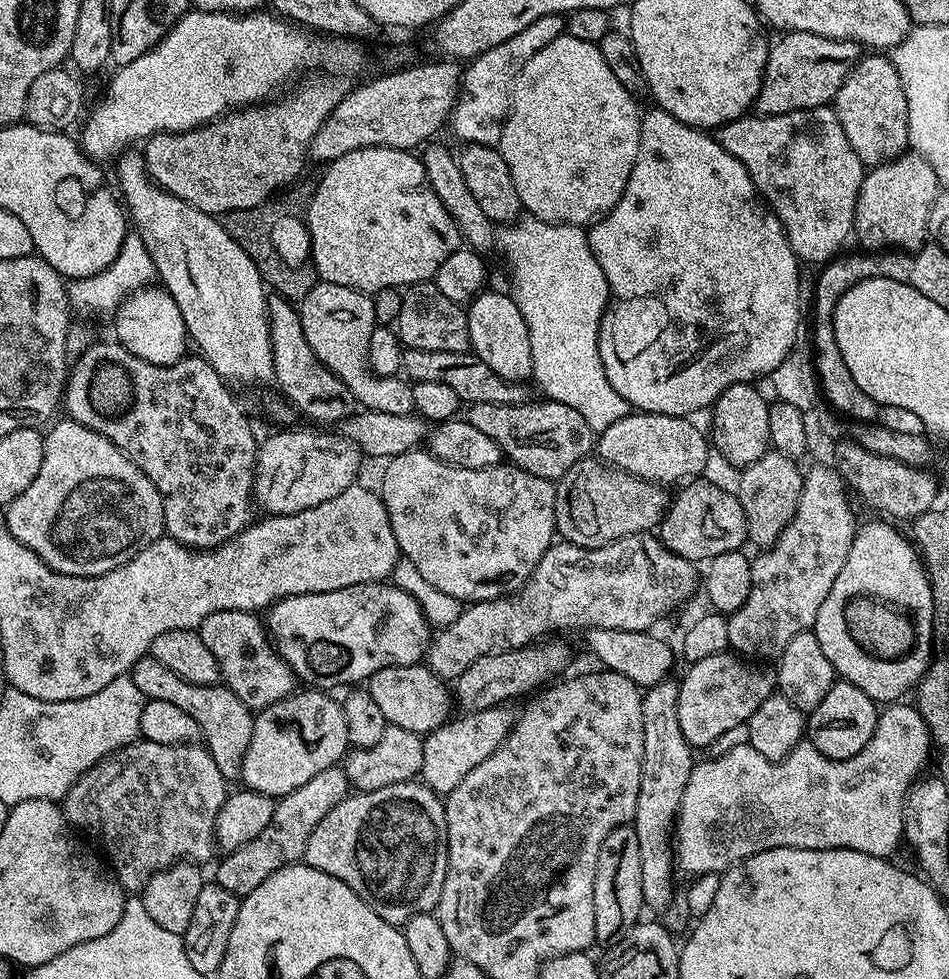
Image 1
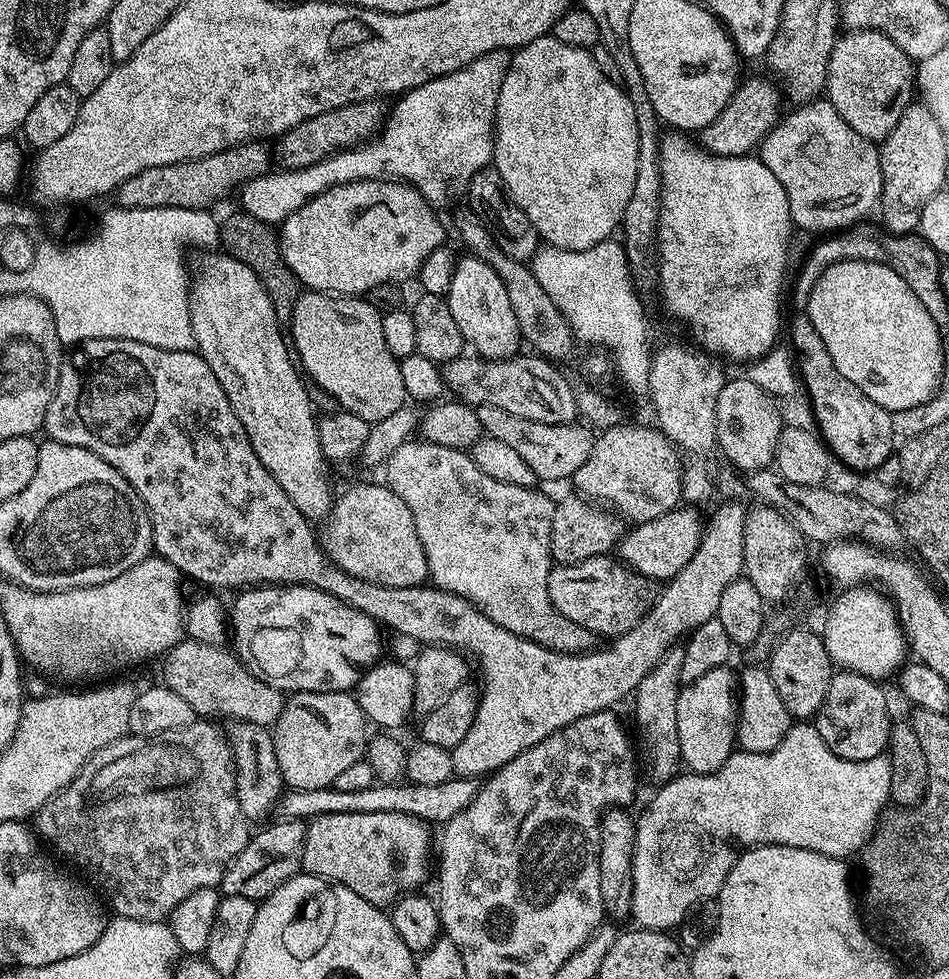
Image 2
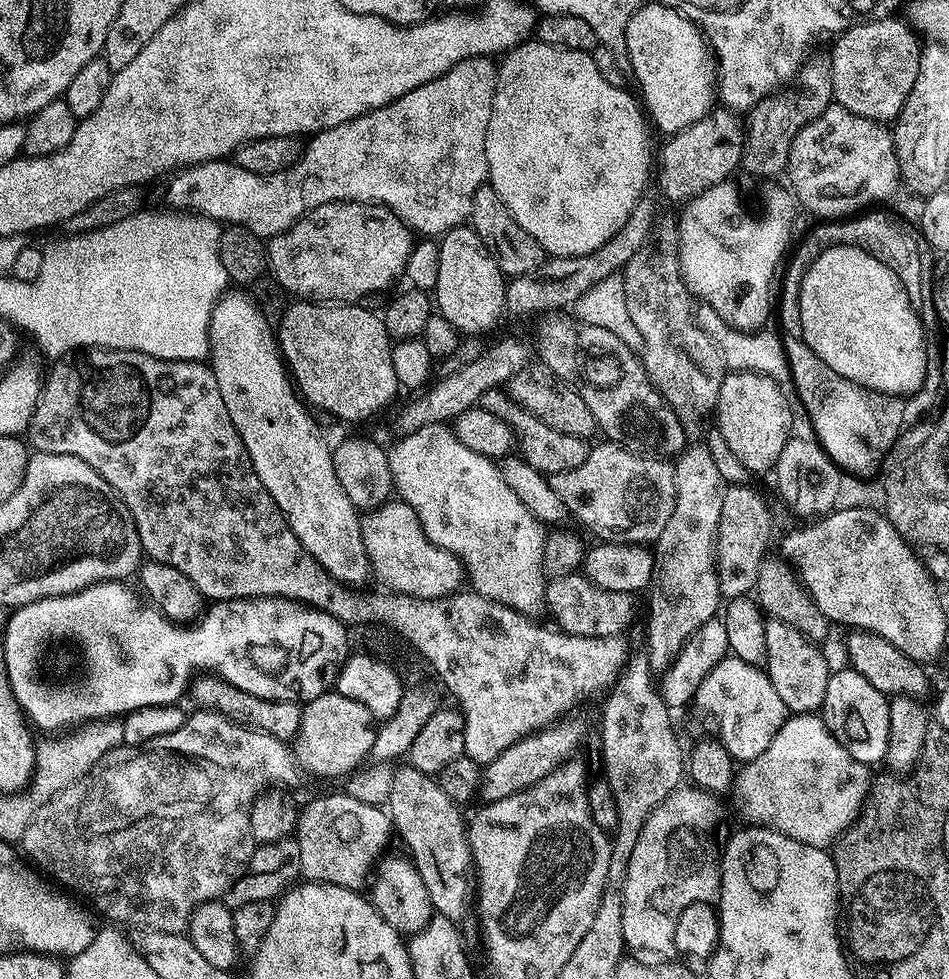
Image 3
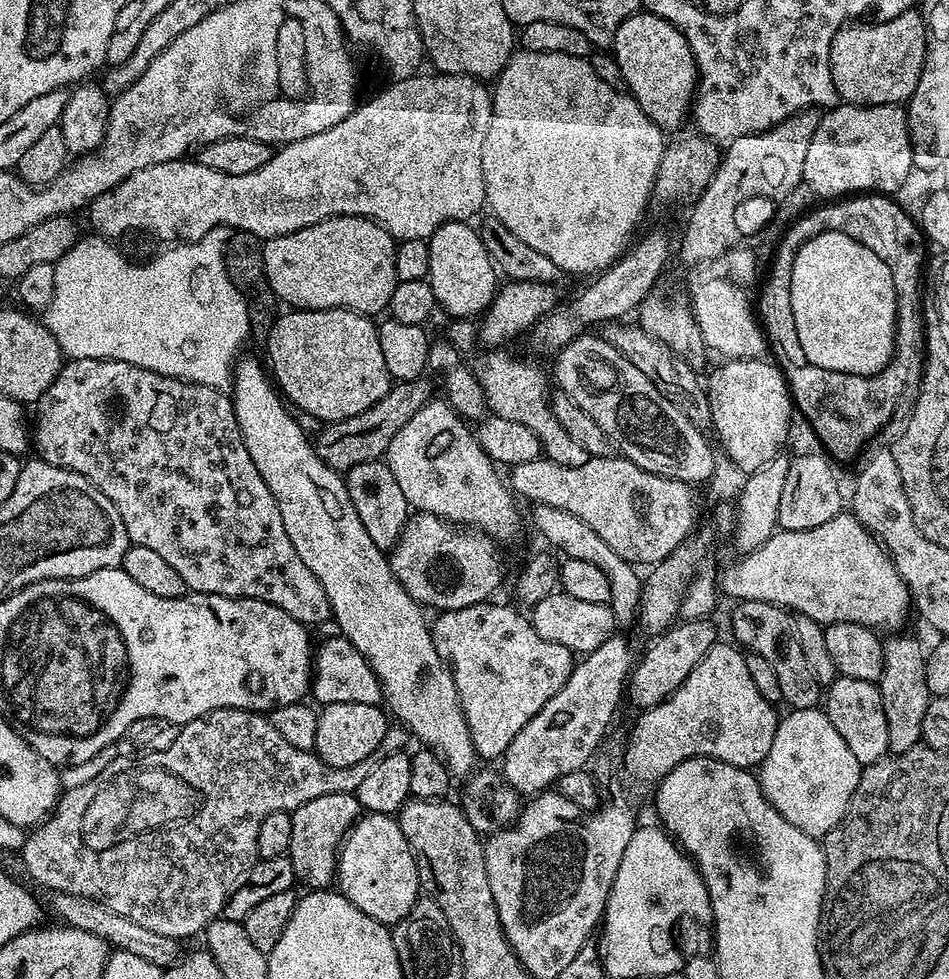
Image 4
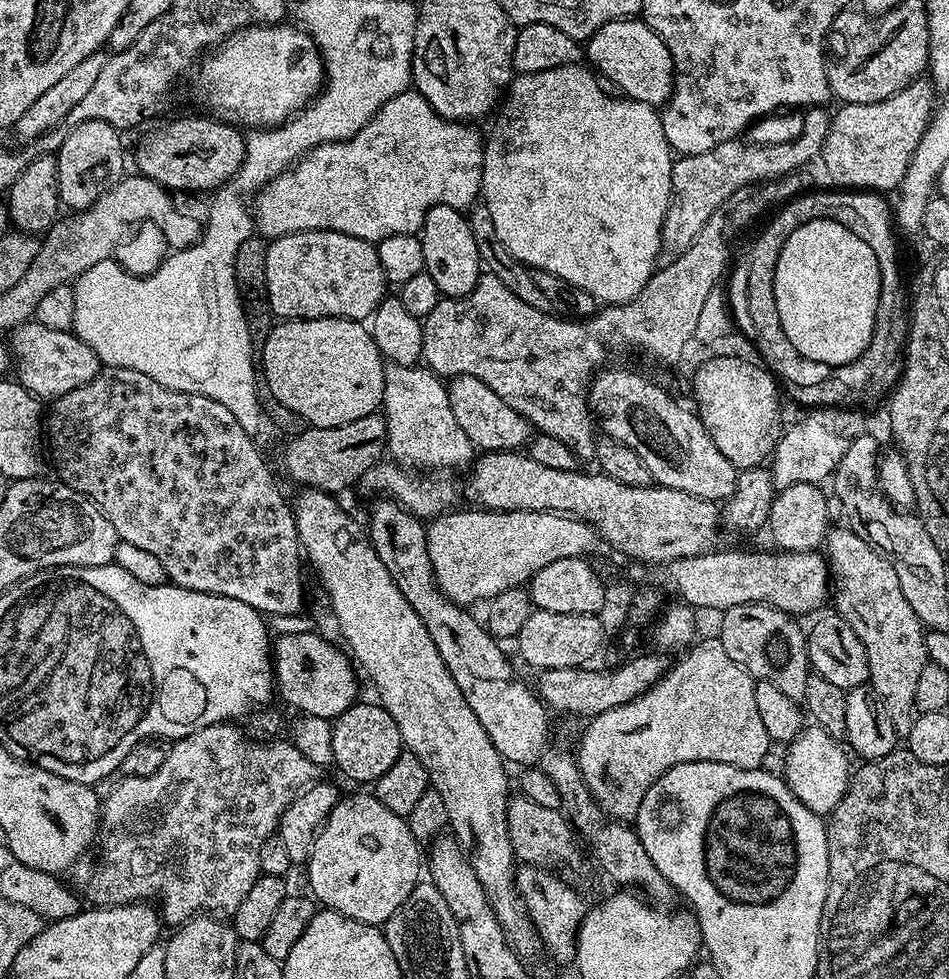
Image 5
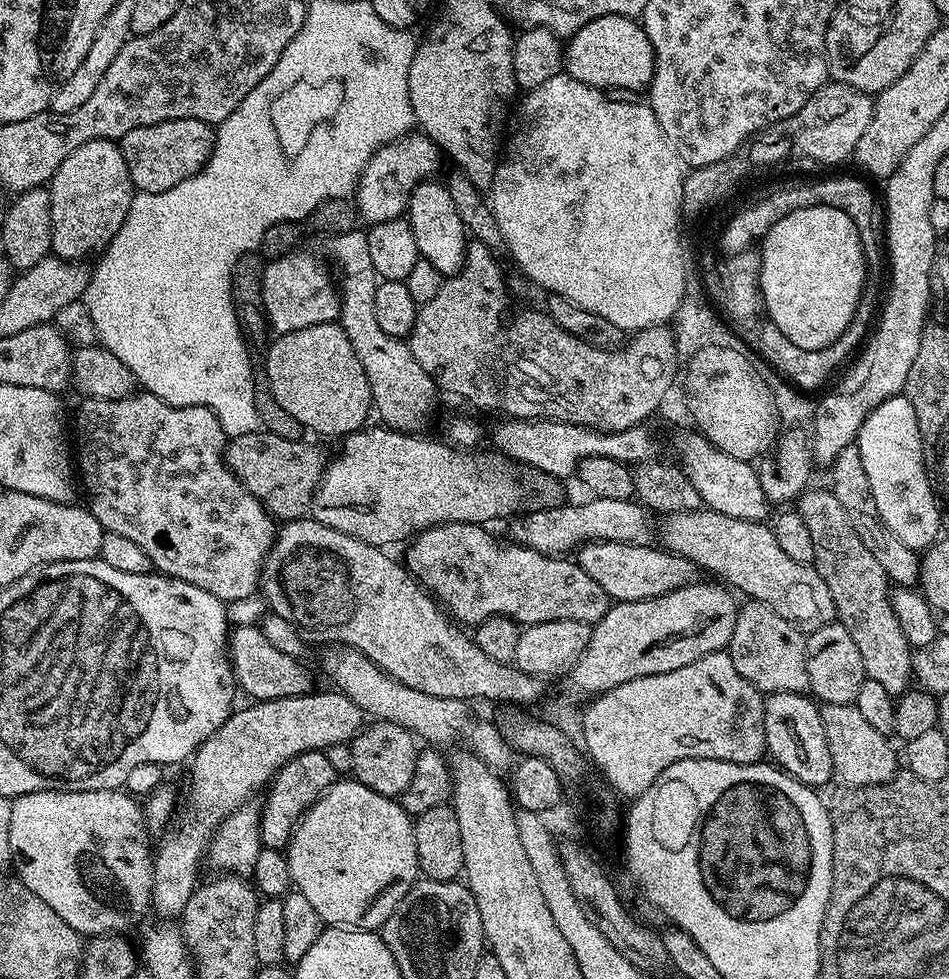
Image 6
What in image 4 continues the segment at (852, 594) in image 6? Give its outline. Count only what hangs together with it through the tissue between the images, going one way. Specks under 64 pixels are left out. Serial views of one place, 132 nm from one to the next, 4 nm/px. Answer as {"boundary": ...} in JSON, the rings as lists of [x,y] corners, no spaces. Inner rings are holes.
{"boundary":[[[892,634],[883,641],[884,668],[880,671],[878,687],[882,698],[882,710],[886,710],[886,738],[888,751],[897,756],[910,750],[922,740],[922,718],[926,718],[926,706],[930,693],[926,686],[925,649],[912,636]]]}

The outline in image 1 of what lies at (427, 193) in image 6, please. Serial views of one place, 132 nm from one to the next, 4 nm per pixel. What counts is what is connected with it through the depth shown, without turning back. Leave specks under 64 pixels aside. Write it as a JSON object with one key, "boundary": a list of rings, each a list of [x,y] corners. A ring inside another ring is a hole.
{"boundary":[[[485,290],[467,305],[470,348],[475,356],[482,358],[494,374],[513,382],[524,382],[532,375],[530,354],[530,330],[511,295]]]}

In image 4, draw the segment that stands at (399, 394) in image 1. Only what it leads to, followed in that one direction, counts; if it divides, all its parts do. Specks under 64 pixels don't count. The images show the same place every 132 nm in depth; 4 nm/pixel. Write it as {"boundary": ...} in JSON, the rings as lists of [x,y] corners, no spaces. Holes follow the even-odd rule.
{"boundary":[[[305,308],[285,313],[285,316],[284,313],[277,315],[276,325],[270,330],[266,347],[267,363],[270,365],[275,387],[283,393],[289,405],[297,404],[306,415],[324,420],[320,422],[335,422],[354,418],[354,414],[362,414],[362,410],[370,410],[370,406],[377,404],[386,395],[394,381],[382,358],[382,346],[378,342],[380,329],[375,323],[372,325],[373,321],[369,317],[345,308]]]}

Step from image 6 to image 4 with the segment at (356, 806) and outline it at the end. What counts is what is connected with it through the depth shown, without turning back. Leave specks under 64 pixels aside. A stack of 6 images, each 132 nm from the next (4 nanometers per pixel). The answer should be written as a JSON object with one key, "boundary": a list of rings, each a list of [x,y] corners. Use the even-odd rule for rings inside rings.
{"boundary":[[[377,812],[361,815],[360,819],[352,825],[352,831],[344,838],[340,845],[340,854],[336,857],[336,879],[338,891],[348,899],[362,914],[370,914],[378,922],[389,926],[395,926],[421,899],[422,885],[420,871],[416,865],[414,854],[406,842],[406,838],[400,829],[399,819],[392,816],[383,816]]]}

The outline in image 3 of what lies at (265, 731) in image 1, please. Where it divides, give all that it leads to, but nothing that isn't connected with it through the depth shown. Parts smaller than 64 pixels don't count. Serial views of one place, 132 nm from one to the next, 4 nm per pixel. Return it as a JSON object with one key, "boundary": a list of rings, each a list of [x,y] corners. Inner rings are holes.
{"boundary":[[[326,690],[303,705],[301,724],[294,739],[297,765],[312,776],[347,777],[369,759],[376,729],[370,710],[362,702],[354,702],[335,690]]]}

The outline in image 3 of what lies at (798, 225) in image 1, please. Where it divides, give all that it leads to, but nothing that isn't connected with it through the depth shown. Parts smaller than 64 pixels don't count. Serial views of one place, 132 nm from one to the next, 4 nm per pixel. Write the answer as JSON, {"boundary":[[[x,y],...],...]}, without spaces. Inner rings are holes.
{"boundary":[[[835,102],[829,103],[826,111],[817,118],[814,122],[810,122],[806,126],[802,126],[802,130],[798,130],[798,134],[794,138],[794,142],[788,151],[788,167],[786,169],[787,183],[790,185],[791,191],[794,193],[797,205],[801,209],[804,208],[808,212],[813,212],[814,215],[820,216],[816,218],[848,218],[853,214],[859,213],[861,210],[871,209],[872,204],[876,204],[879,200],[891,201],[897,195],[898,185],[901,183],[900,167],[896,158],[896,151],[894,150],[894,142],[892,141],[892,133],[879,120],[871,120],[870,118],[862,118],[858,114],[854,114],[850,110],[846,110]]]}

